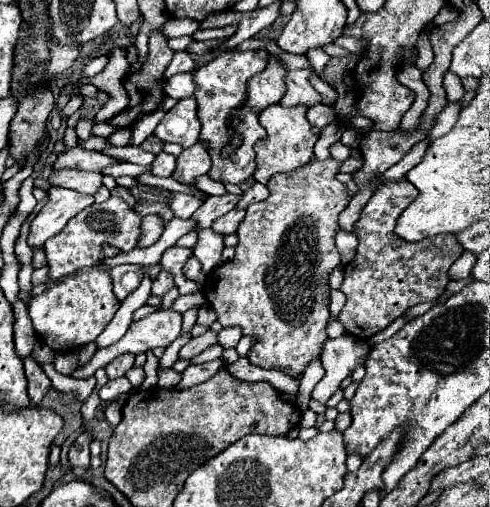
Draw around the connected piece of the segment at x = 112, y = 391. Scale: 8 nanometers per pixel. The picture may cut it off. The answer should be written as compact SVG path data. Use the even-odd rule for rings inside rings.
M125 376L109 380L106 385L104 385L99 390L99 397L102 401L110 401L119 396L120 394L125 394L132 390L132 386Z

